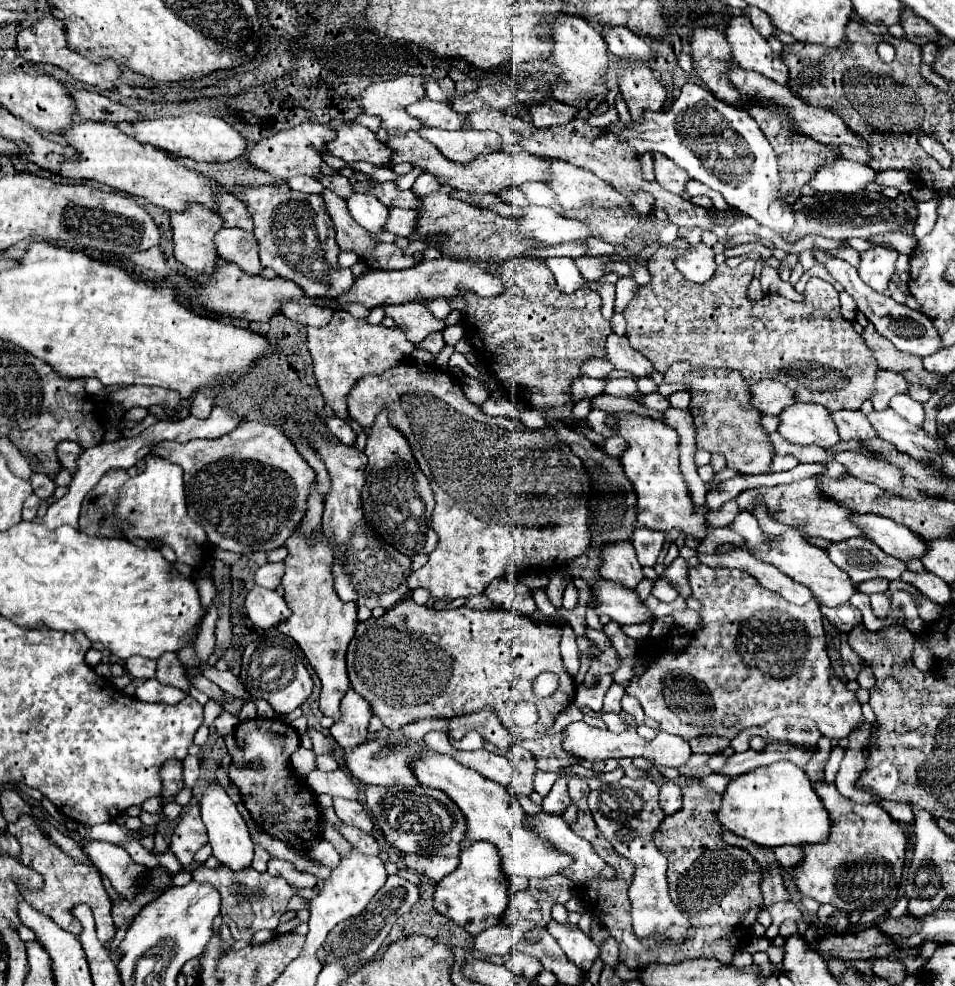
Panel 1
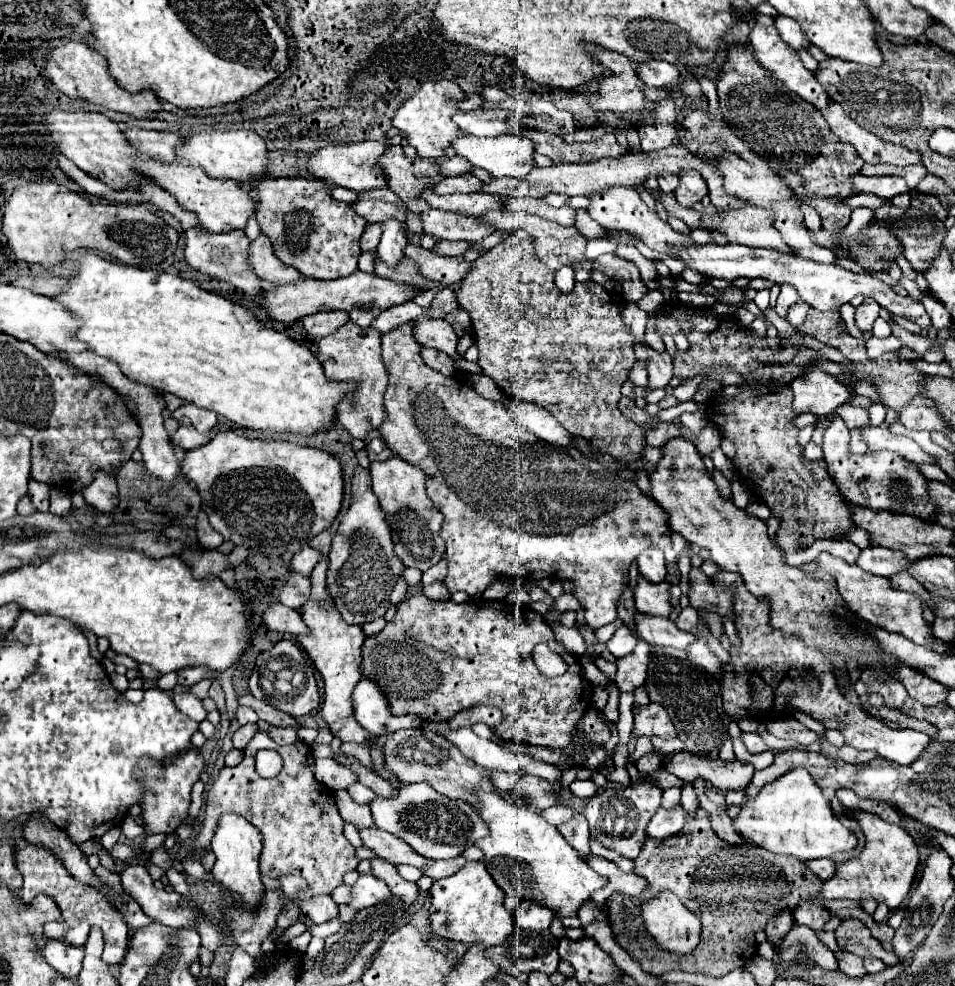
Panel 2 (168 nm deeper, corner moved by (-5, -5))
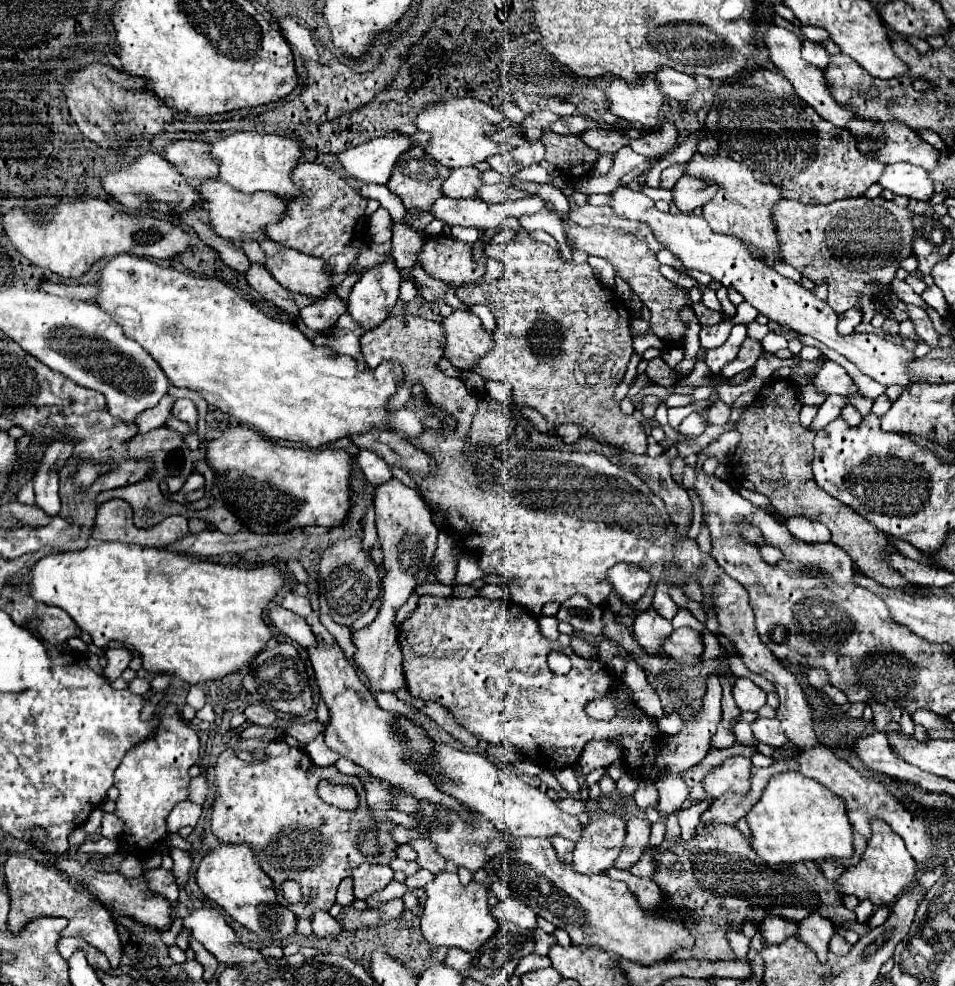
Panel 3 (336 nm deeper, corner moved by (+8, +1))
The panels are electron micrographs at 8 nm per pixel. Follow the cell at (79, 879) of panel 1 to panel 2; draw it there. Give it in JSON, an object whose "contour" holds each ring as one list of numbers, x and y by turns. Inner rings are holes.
{"contour":[[27,846,27,848,17,850,15,864,23,876,23,890,21,890,23,904,31,904,31,900,37,894,47,894,55,900,55,904,59,906,59,910,63,914,63,922,45,926,47,938,61,940,69,946,83,946,89,936,89,928,99,926,105,936,103,960,109,966,117,966,123,962,123,956,127,954,127,942,129,942,127,924,123,920,123,914,117,908,113,908,111,902,105,900,103,894,99,894,99,890,95,890,93,886,87,886,83,882,77,882,73,876,69,876,69,872,63,868,63,864,59,860,55,860,55,856,47,848,41,848,41,846]]}

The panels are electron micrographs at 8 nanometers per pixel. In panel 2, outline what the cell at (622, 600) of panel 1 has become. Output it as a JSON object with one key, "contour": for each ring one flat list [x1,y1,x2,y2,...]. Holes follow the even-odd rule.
{"contour":[[637,612,637,636,653,646,671,646,677,650,685,650,691,642,695,642,695,634,679,630,669,618,663,616,647,616]]}

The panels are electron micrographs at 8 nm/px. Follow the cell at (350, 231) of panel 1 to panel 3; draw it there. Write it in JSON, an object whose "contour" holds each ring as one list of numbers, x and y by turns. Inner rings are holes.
{"contour":[[414,264,412,268,402,268,400,272,402,272,402,278,404,278,404,280,412,280,412,282,416,284,418,294,420,294,424,300,428,300,428,302,440,300,442,294,444,294,444,290,448,288,444,282,438,282,438,280,430,278,418,264]]}

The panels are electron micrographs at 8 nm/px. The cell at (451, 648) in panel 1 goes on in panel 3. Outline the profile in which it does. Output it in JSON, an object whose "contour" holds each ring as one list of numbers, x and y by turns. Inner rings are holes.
{"contour":[[424,594,420,596,414,614,400,624,398,644,402,650,402,668,408,692,414,698,432,700,448,708,454,714,454,718,462,726,472,730,472,734,478,740,486,740,490,744,510,742,518,746,528,758,546,766,546,770,556,770,572,766,580,758,584,744,592,738,608,738,610,734,622,734,630,774,636,774,636,778,656,778,654,758,658,750,660,732,652,718,648,718,642,710,636,710,636,722,628,722,626,718,622,718,622,708,630,702,616,702,618,714,610,722,598,722,586,716,584,706,590,700,602,698,614,690,614,680,608,668,598,660,584,660,576,656,570,648,566,648,564,652,572,660,572,670,568,674,554,674,546,662,550,642,542,636,538,628,538,618,520,604,510,600,488,600,482,596,438,598]]}

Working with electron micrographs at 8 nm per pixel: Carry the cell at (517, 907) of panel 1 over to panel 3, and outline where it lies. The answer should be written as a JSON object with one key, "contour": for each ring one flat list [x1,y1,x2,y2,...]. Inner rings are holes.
{"contour":[[506,898,502,902,498,902,492,908,492,914,496,916,496,920,500,924,504,922,512,922,520,928,536,928,536,914,534,910,530,910,526,904,514,900,514,898]]}

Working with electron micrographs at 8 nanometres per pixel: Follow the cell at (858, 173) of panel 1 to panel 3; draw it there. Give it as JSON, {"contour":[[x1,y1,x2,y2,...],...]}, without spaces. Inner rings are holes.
{"contour":[[906,162,888,164,880,178,880,186,914,200,928,200,934,194,934,182,926,176,926,170]]}

